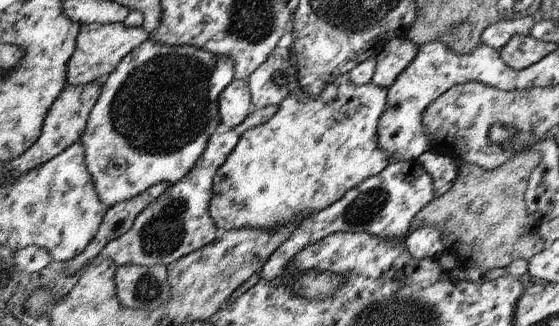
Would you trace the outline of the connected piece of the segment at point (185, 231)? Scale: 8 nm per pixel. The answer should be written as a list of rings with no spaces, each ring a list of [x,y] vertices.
[[[236,128],[214,136],[214,140],[210,140],[210,148],[206,148],[206,156],[202,156],[202,164],[198,164],[198,168],[194,168],[194,172],[190,172],[186,179],[170,187],[153,204],[150,204],[134,224],[133,230],[130,230],[126,236],[114,240],[101,256],[112,258],[119,266],[160,264],[169,268],[192,252],[213,243],[220,235],[216,222],[212,222],[209,214],[214,175],[236,148],[240,137],[241,133]]]

